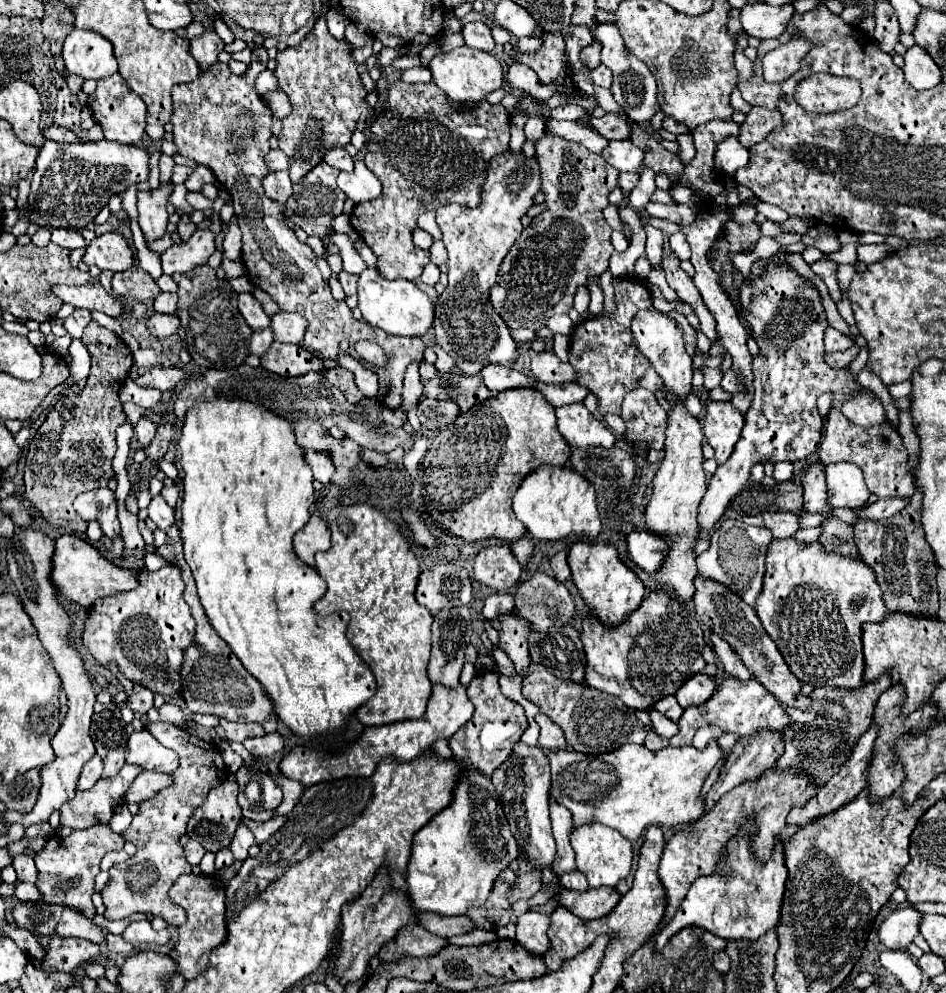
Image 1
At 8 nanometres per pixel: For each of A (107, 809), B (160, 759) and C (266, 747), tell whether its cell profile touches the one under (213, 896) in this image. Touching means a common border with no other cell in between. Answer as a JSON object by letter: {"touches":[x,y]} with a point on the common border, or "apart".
{"A":"apart","B":"apart","C":"apart"}

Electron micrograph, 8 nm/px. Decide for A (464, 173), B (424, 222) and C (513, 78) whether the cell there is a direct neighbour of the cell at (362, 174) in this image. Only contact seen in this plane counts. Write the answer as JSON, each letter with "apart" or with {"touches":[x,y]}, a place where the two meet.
{"A":{"touches":[377,178]},"B":"apart","C":"apart"}

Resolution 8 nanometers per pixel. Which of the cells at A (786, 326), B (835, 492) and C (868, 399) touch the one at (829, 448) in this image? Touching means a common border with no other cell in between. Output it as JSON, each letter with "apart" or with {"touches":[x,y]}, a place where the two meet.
{"A":{"touches":[821,437]},"B":{"touches":[858,467]},"C":{"touches":[854,422]}}

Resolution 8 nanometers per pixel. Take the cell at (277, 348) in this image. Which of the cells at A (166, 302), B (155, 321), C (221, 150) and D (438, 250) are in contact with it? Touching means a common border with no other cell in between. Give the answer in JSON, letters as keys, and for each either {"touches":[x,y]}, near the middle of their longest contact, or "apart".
{"A":"apart","B":"apart","C":{"touches":[310,351]},"D":"apart"}

